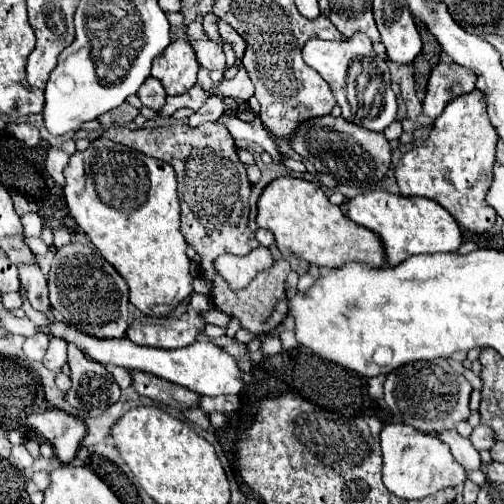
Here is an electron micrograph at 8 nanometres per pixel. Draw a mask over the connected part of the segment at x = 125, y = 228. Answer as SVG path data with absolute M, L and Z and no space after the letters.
M100 137L94 139L88 149L70 155L64 177L64 199L70 217L90 237L102 257L106 257L108 263L114 265L116 271L126 279L130 287L130 303L148 317L168 315L192 293L194 283L190 273L190 259L186 255L188 245L180 231L180 199L176 193L174 169L160 159L152 159L140 151Z

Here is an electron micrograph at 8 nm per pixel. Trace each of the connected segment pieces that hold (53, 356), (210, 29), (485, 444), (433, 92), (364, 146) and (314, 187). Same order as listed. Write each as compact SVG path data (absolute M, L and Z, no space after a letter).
M52 339L50 347L48 347L48 353L46 353L46 357L44 357L42 363L50 371L60 371L66 365L66 359L68 359L68 345L66 345L66 341Z
M212 11L204 15L204 31L206 31L206 35L208 35L210 39L222 43L220 37L218 37L218 17L216 17Z
M478 425L476 429L474 429L474 433L470 435L470 441L472 441L472 445L480 451L480 449L492 449L494 447L494 443L496 443L496 435L494 435L494 431L490 431L490 427L486 427L486 425Z
M438 63L432 69L430 79L428 79L422 113L436 119L444 111L446 103L450 103L454 97L472 93L474 83L476 83L474 71L470 71L458 63L450 63L450 65Z
M322 117L304 123L292 139L292 149L314 165L318 173L332 175L338 183L362 191L378 187L390 169L390 143L382 133L366 131L364 127L346 123L342 117Z
M278 177L268 183L258 199L256 223L260 229L274 233L276 245L284 257L296 255L316 267L338 269L348 263L364 263L368 267L382 267L382 243L372 231L356 225L332 205L318 183L294 177Z

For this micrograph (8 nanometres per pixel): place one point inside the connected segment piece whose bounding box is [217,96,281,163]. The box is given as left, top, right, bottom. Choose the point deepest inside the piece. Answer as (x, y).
(254, 131)

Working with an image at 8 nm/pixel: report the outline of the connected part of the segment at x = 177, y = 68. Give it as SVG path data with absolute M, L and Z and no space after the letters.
M176 39L152 63L152 77L160 79L168 95L182 95L196 83L198 61L186 39Z

